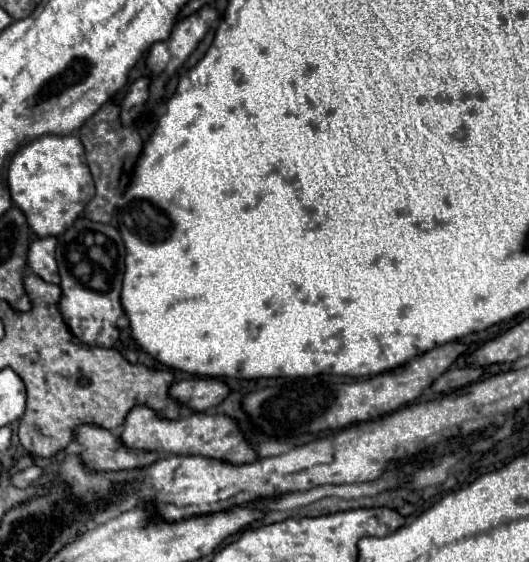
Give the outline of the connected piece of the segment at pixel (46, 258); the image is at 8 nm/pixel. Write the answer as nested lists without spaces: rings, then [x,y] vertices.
[[[47,236],[33,240],[27,250],[27,266],[31,268],[31,272],[51,284],[59,284],[61,280],[55,264],[55,246],[57,246],[57,238]]]

